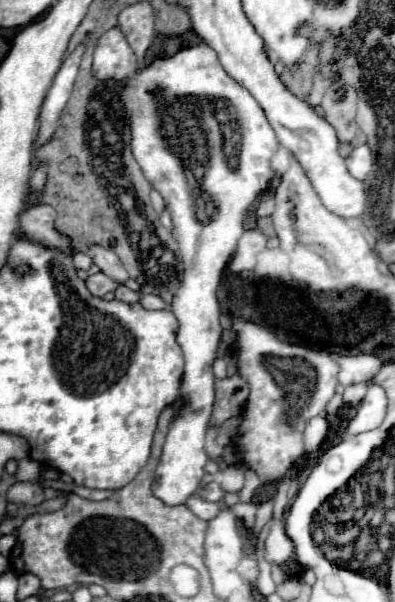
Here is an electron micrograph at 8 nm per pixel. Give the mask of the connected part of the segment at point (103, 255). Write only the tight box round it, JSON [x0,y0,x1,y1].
[88,246,130,284]

